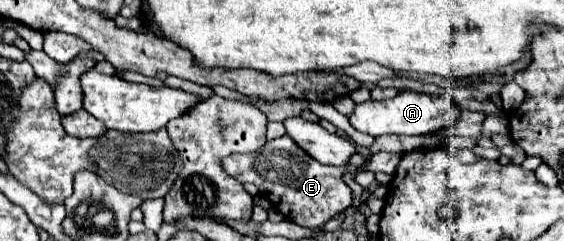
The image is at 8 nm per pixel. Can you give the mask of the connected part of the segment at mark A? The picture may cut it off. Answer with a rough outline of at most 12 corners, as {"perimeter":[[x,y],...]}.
{"perimeter":[[400,91],[356,105],[372,137],[426,135],[458,119],[452,97]]}

